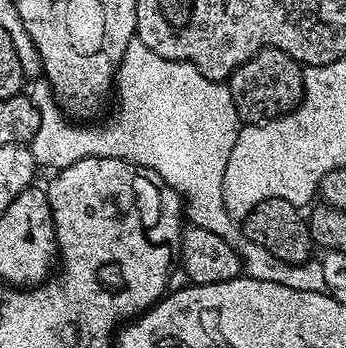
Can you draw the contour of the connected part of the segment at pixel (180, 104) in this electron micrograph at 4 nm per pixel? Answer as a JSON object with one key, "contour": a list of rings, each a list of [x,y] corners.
{"contour":[[[133,37],[116,71],[114,99],[115,95],[116,112],[105,123],[77,125],[66,118],[60,104],[52,96],[52,88],[47,79],[41,77],[31,80],[30,98],[38,109],[38,133],[34,133],[30,144],[34,161],[41,168],[52,167],[53,172],[74,165],[74,161],[82,161],[90,157],[121,159],[150,169],[161,175],[166,185],[170,185],[179,193],[183,214],[191,226],[210,229],[210,233],[218,233],[218,237],[225,239],[239,253],[242,271],[247,278],[274,281],[278,285],[286,285],[286,289],[324,291],[322,265],[319,261],[287,263],[274,257],[274,253],[266,253],[262,245],[254,245],[242,234],[237,220],[232,219],[226,209],[222,197],[222,181],[226,177],[226,161],[230,161],[230,153],[234,150],[234,141],[240,132],[242,120],[237,109],[234,108],[233,95],[225,82],[202,76],[197,67],[188,62],[164,59],[152,49],[147,49],[140,39]]]}

